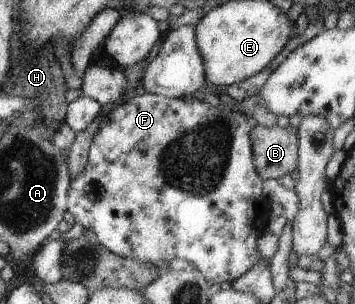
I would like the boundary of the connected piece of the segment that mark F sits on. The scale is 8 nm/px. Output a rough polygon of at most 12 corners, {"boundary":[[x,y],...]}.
{"boundary":[[148,92],[102,121],[67,209],[210,286],[263,259],[257,121]]}

